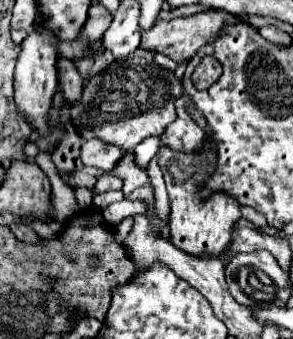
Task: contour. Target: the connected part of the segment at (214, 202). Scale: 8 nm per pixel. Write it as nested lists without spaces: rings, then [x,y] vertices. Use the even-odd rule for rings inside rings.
[[[169,147],[159,149],[159,165],[163,171],[163,179],[167,185],[169,193],[169,205],[171,205],[171,215],[169,215],[169,229],[171,229],[171,243],[177,249],[183,249],[185,253],[191,253],[193,257],[217,257],[229,243],[231,243],[231,233],[235,223],[241,219],[239,203],[233,201],[225,193],[213,193],[207,201],[199,201],[195,195],[199,189],[199,183],[203,183],[209,173],[215,169],[215,155],[205,151],[201,153],[175,153]]]

